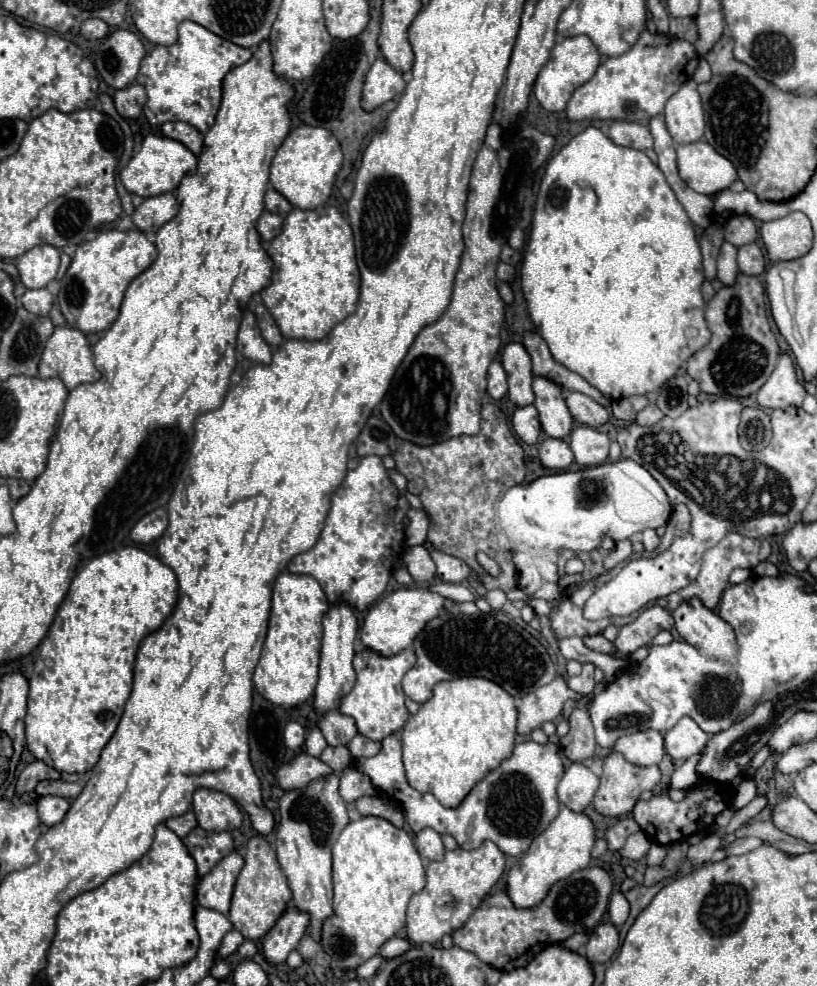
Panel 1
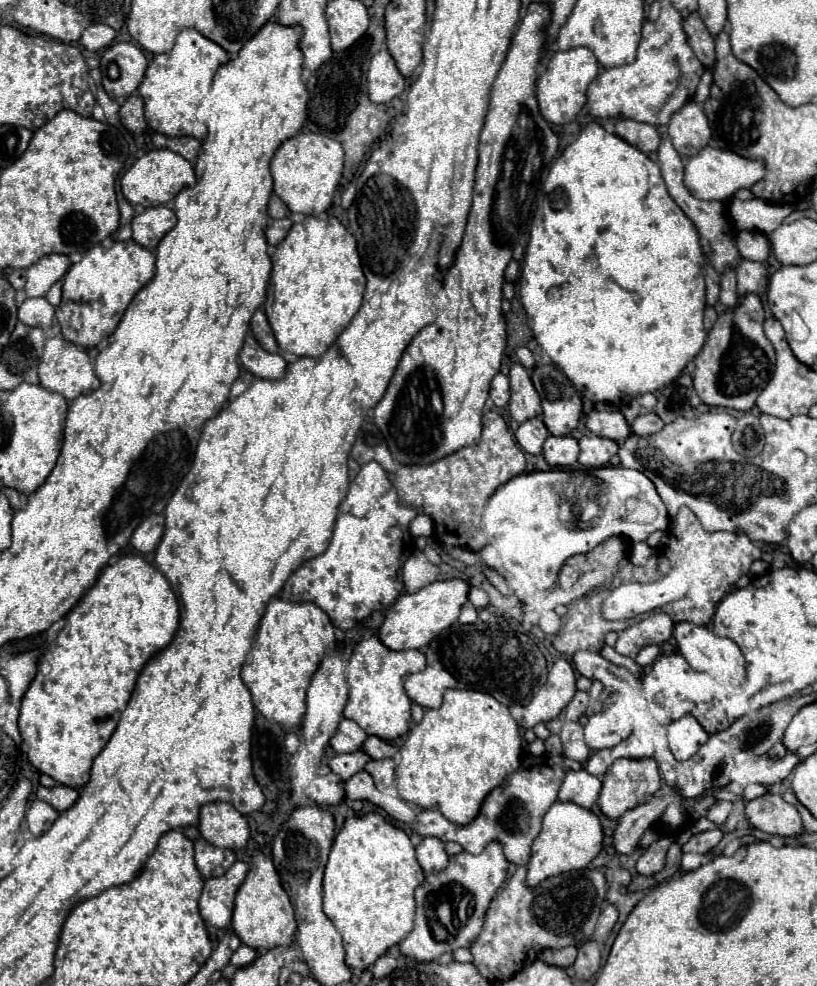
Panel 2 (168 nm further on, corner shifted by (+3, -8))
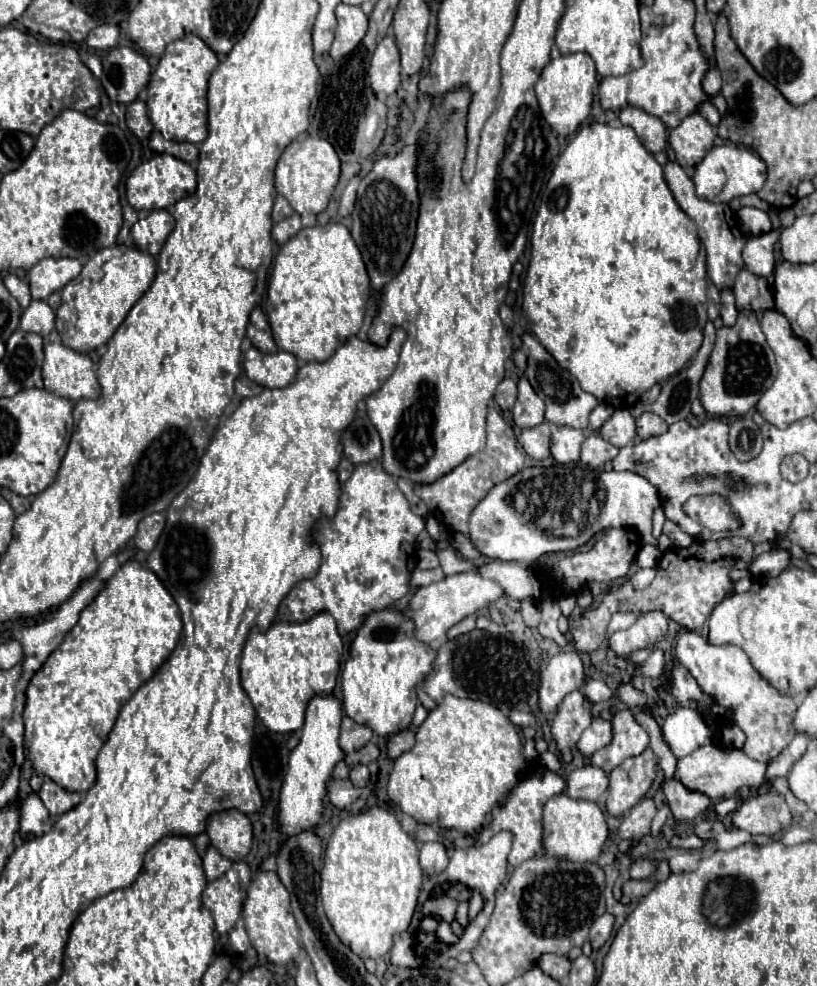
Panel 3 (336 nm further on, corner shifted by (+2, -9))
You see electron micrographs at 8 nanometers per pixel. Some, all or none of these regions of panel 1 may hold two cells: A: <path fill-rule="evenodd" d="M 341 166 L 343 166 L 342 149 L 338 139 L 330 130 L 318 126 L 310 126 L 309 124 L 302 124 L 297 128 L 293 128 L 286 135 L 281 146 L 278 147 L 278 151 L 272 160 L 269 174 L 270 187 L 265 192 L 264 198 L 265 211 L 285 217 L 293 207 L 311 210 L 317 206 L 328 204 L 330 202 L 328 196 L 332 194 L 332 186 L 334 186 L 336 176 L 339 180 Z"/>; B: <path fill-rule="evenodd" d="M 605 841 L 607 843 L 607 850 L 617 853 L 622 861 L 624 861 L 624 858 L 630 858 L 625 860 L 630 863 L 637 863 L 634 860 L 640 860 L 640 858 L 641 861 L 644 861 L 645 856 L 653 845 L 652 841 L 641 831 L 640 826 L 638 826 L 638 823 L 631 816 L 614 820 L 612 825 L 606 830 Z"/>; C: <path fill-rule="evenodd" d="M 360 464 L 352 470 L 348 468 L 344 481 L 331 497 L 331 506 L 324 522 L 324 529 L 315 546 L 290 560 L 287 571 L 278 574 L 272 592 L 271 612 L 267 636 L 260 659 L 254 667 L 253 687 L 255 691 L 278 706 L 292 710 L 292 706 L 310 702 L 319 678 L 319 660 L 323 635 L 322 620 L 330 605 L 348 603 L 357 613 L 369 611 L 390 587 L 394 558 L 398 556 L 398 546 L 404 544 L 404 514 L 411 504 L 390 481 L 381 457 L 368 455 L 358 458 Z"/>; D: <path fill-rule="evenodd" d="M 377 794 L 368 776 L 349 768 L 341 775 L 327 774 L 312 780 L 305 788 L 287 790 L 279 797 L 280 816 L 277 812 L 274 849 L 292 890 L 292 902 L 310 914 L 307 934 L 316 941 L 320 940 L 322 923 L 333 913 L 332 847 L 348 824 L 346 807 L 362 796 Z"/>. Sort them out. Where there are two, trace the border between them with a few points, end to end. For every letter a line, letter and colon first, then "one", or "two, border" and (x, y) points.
A: two, border (270, 186), (276, 189), (293, 206)
B: two, border (640, 831), (632, 833), (625, 840), (618, 853)
C: two, border (287, 571), (311, 575), (319, 583), (331, 604)
D: two, border (339, 775), (338, 793), (347, 804)

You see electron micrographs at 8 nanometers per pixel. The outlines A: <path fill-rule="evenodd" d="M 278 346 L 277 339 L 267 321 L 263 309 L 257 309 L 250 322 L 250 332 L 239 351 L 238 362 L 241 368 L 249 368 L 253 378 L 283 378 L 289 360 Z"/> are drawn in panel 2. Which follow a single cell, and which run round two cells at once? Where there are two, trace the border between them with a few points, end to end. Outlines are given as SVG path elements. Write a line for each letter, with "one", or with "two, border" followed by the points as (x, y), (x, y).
A: two, border (250, 332), (265, 349), (278, 353)

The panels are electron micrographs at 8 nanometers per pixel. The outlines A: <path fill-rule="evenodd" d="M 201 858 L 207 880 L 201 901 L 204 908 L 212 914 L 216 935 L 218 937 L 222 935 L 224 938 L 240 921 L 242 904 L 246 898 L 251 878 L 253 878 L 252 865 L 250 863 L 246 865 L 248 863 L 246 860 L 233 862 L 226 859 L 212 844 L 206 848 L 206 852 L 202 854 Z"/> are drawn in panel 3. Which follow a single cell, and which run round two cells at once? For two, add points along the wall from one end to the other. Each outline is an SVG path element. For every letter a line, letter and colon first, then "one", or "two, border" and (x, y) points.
A: two, border (233, 862), (222, 874), (207, 882)

